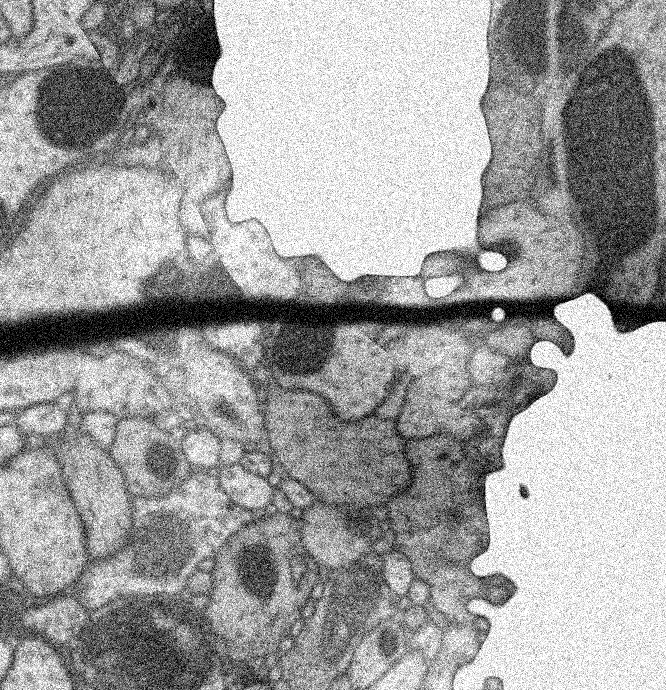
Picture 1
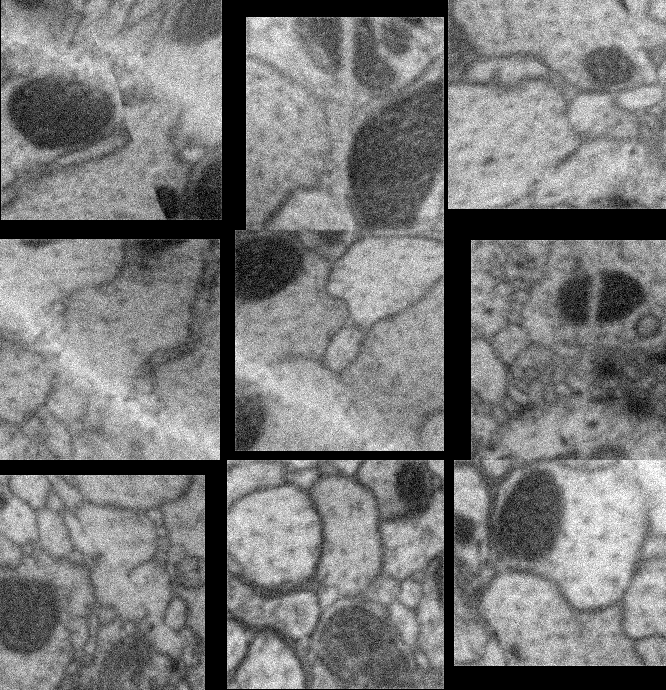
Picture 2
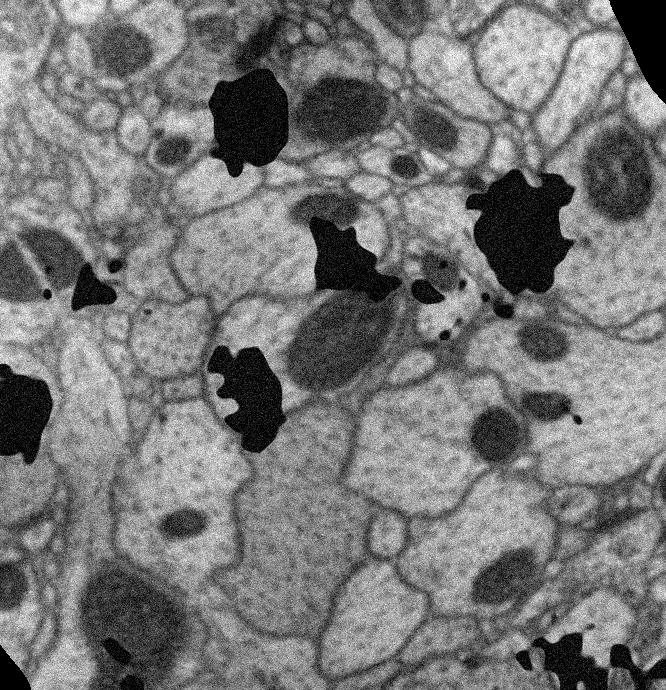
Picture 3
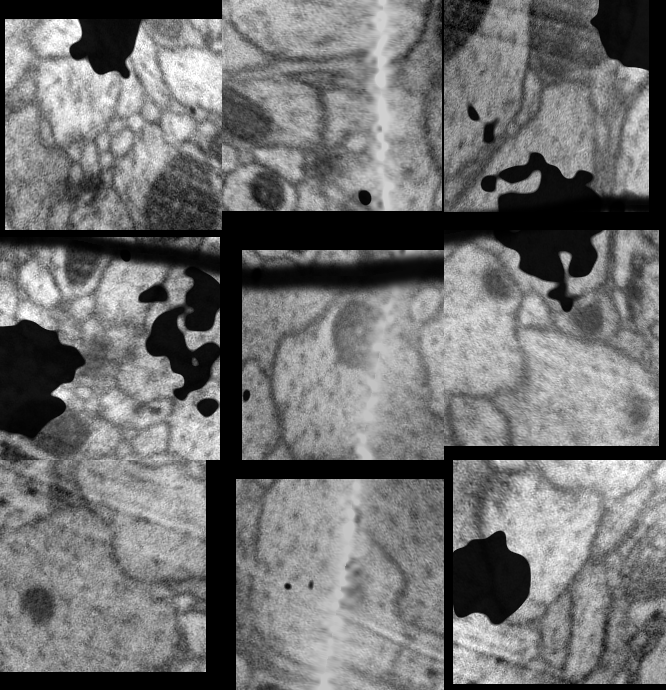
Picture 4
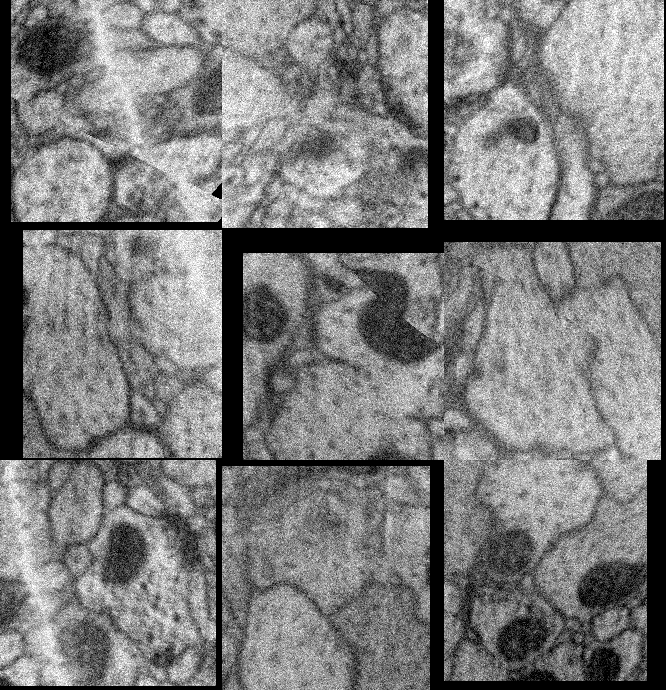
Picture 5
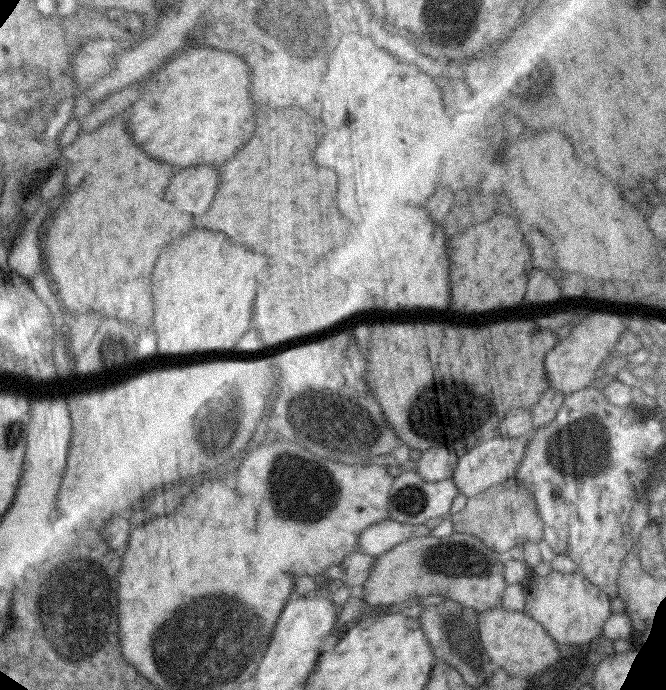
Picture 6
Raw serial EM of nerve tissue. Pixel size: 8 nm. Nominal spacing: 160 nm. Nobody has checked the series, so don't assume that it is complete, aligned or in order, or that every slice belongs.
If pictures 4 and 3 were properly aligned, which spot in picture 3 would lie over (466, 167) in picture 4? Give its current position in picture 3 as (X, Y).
(565, 316)

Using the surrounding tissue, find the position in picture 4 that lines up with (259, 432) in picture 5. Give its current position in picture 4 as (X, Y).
(523, 118)

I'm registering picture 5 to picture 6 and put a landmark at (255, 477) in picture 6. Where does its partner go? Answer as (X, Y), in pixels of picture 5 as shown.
(342, 329)

